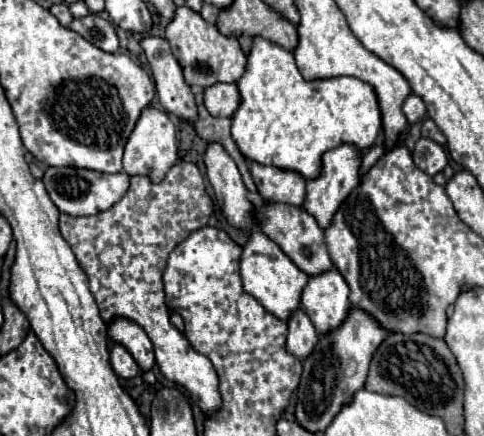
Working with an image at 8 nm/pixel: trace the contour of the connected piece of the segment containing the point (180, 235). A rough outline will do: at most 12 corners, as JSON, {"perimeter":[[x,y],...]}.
{"perimeter":[[199,168],[131,176],[95,216],[59,230],[101,318],[153,342],[163,376],[205,414],[209,358],[169,322],[163,272],[213,202]]}

